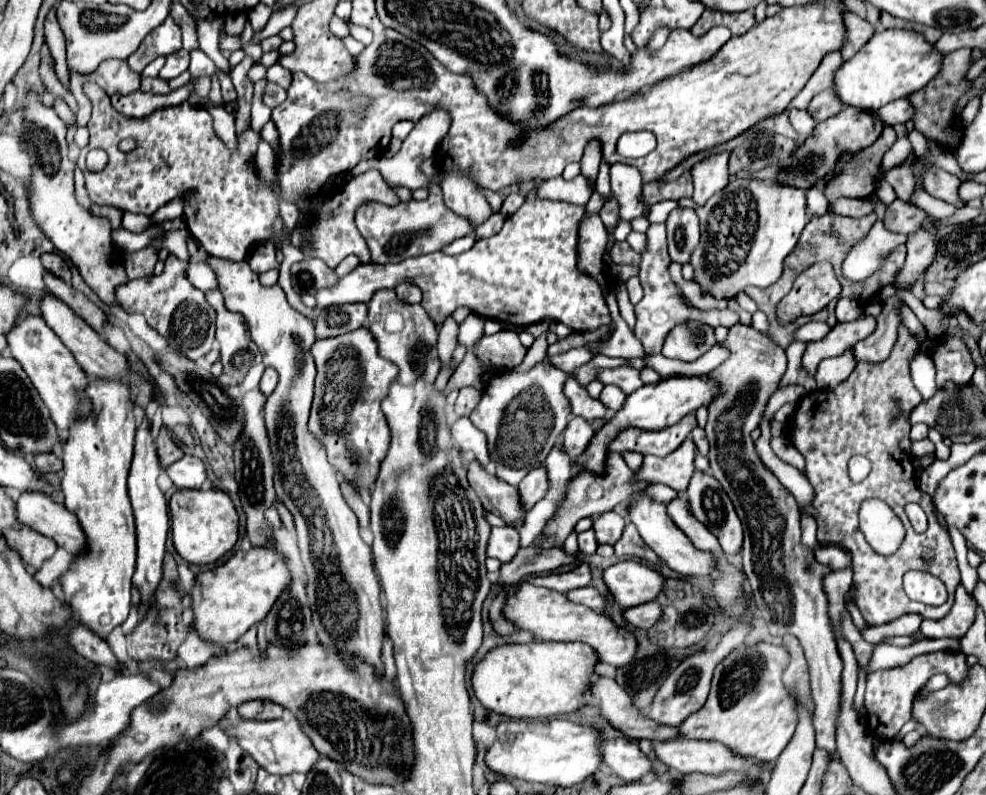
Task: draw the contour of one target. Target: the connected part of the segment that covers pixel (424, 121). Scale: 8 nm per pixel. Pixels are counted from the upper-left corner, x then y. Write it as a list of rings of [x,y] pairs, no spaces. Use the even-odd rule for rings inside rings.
[[[432,111],[430,115],[422,117],[422,119],[416,123],[416,127],[412,129],[412,133],[404,139],[402,149],[398,151],[398,155],[394,155],[394,157],[374,157],[374,159],[370,159],[370,161],[362,161],[360,165],[354,167],[354,171],[378,169],[378,171],[382,173],[384,181],[386,181],[392,189],[396,189],[396,187],[408,187],[410,191],[416,191],[416,189],[420,189],[420,187],[428,187],[430,183],[440,183],[438,177],[428,177],[428,175],[424,175],[422,169],[420,169],[420,163],[424,163],[426,159],[430,159],[430,157],[436,153],[438,143],[440,143],[442,137],[446,135],[448,127],[450,127],[450,117],[446,115],[446,111]]]

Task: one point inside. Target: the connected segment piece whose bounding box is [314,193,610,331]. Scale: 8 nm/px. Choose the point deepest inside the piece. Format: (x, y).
(528, 272)

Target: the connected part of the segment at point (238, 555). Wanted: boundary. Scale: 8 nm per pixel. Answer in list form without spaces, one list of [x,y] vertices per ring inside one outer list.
[[[256,547],[248,552],[238,550],[224,565],[196,575],[190,591],[192,597],[192,629],[214,647],[236,643],[254,623],[260,623],[278,595],[290,585],[290,573],[282,555],[274,547]]]

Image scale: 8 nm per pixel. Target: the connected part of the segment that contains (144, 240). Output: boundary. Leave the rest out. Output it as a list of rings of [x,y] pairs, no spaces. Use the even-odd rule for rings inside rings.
[[[154,225],[154,227],[146,229],[144,233],[138,233],[138,235],[126,231],[124,227],[118,227],[118,229],[112,231],[112,243],[114,243],[120,251],[124,251],[124,253],[128,253],[128,251],[138,251],[138,249],[146,247],[152,239],[158,239],[158,237],[160,237],[160,225]]]

